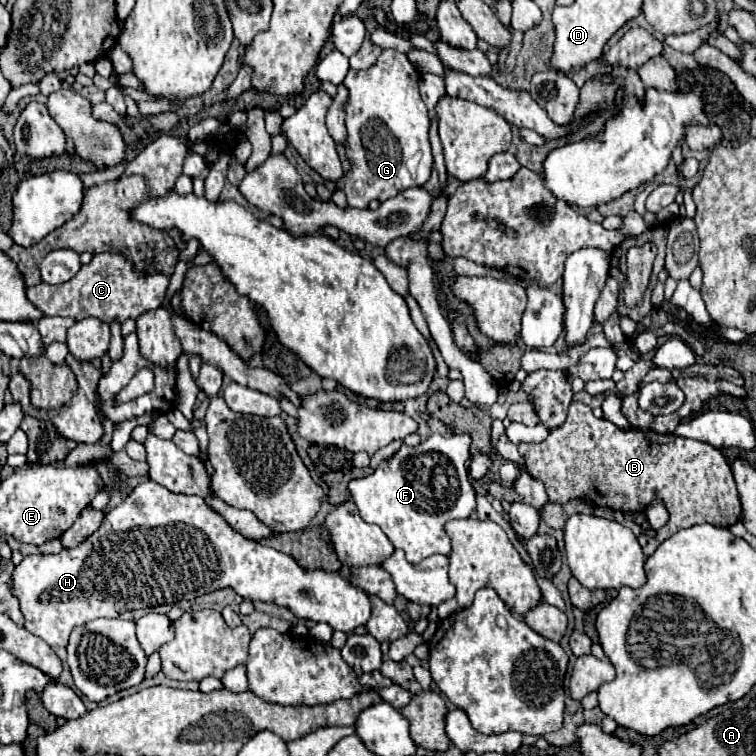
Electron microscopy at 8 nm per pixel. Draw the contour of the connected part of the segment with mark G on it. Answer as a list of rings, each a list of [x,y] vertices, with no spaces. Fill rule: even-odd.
[[[385,49],[377,63],[369,69],[355,71],[349,69],[343,85],[349,89],[347,99],[347,157],[351,161],[351,169],[345,175],[345,195],[351,207],[367,207],[369,201],[391,199],[409,187],[423,185],[433,169],[433,158],[429,142],[430,118],[423,99],[419,97],[419,79],[421,73],[409,63],[409,59],[393,49]]]

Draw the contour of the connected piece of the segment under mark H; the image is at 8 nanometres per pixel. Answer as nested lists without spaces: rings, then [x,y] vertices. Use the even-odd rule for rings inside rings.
[[[151,479],[139,483],[119,507],[109,511],[101,527],[79,547],[63,549],[59,555],[25,557],[13,571],[13,595],[21,603],[25,629],[51,647],[65,647],[75,625],[85,625],[97,617],[117,617],[121,611],[195,599],[225,587],[235,589],[243,599],[285,607],[299,619],[311,619],[315,623],[325,621],[343,633],[353,633],[353,629],[365,625],[371,615],[367,593],[351,585],[341,573],[303,569],[291,555],[243,537],[219,513],[215,513],[203,497],[171,493],[167,487],[161,487]]]

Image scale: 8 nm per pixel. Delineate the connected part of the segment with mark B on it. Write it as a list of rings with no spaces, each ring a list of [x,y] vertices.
[[[571,403],[567,421],[561,427],[549,431],[549,437],[543,443],[521,443],[519,455],[525,461],[527,473],[545,485],[551,503],[563,505],[573,499],[585,499],[595,507],[599,505],[627,513],[627,511],[645,511],[645,507],[651,505],[655,499],[663,501],[669,513],[669,521],[657,531],[657,537],[647,543],[647,547],[643,549],[645,557],[653,555],[653,551],[665,539],[669,539],[681,529],[699,523],[731,527],[733,523],[741,521],[739,491],[735,487],[731,467],[727,465],[727,459],[719,449],[703,441],[677,437],[673,433],[655,433],[651,429],[635,429],[635,427],[629,427],[627,431],[619,429],[607,419],[597,419],[591,407],[585,403]]]

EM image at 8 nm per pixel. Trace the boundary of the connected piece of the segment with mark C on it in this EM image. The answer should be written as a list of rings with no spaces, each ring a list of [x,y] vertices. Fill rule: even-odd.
[[[101,253],[91,259],[91,263],[83,265],[79,273],[61,285],[49,285],[39,283],[35,287],[27,289],[27,297],[31,303],[35,303],[43,315],[61,315],[61,317],[73,317],[75,321],[81,321],[85,317],[97,317],[105,323],[111,321],[127,321],[137,319],[141,313],[149,309],[157,309],[165,301],[165,293],[169,287],[169,275],[165,273],[139,273],[135,267],[125,259],[123,255],[113,253]]]

